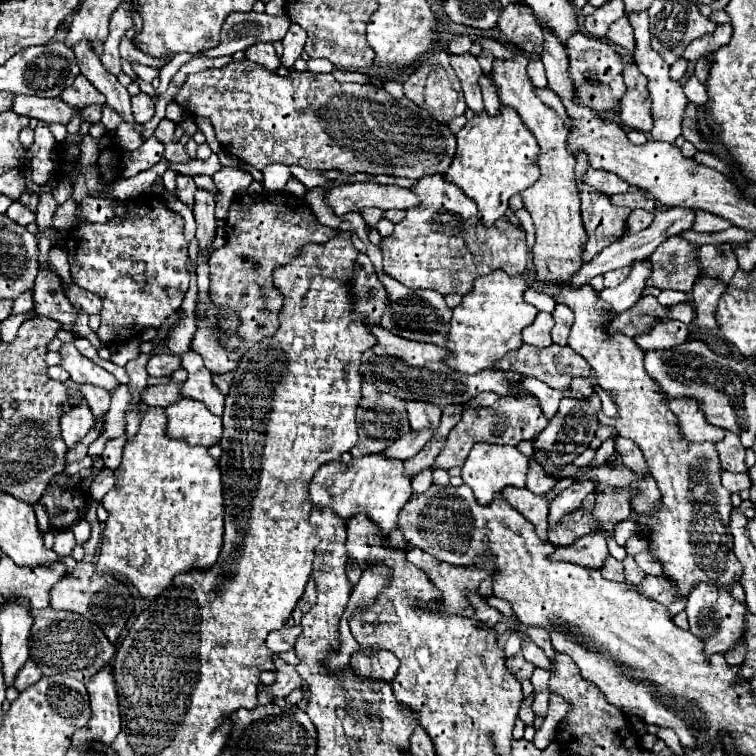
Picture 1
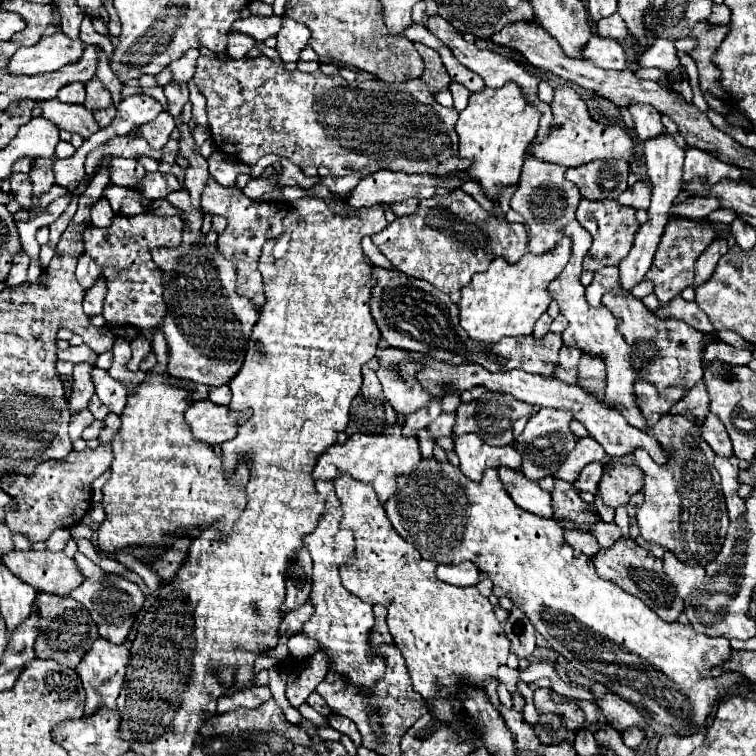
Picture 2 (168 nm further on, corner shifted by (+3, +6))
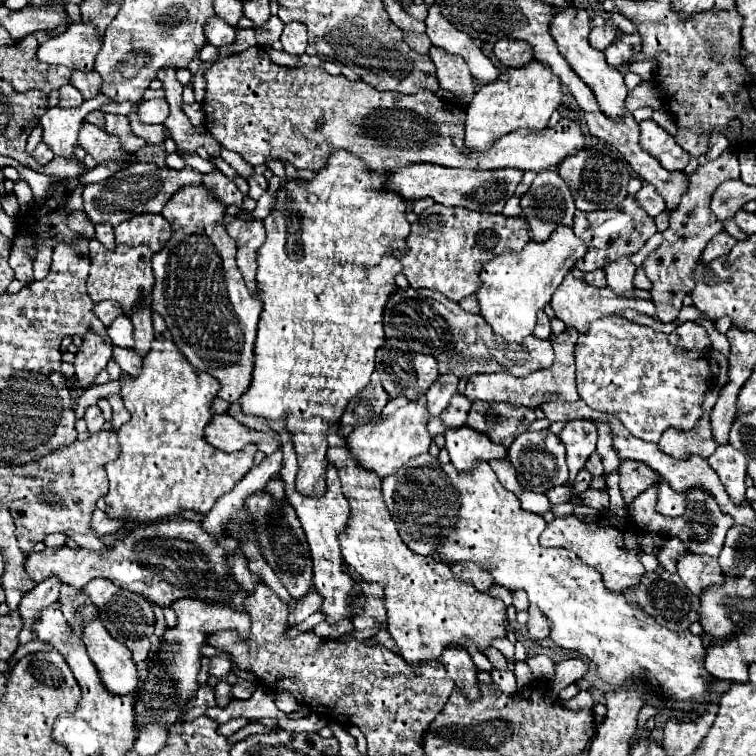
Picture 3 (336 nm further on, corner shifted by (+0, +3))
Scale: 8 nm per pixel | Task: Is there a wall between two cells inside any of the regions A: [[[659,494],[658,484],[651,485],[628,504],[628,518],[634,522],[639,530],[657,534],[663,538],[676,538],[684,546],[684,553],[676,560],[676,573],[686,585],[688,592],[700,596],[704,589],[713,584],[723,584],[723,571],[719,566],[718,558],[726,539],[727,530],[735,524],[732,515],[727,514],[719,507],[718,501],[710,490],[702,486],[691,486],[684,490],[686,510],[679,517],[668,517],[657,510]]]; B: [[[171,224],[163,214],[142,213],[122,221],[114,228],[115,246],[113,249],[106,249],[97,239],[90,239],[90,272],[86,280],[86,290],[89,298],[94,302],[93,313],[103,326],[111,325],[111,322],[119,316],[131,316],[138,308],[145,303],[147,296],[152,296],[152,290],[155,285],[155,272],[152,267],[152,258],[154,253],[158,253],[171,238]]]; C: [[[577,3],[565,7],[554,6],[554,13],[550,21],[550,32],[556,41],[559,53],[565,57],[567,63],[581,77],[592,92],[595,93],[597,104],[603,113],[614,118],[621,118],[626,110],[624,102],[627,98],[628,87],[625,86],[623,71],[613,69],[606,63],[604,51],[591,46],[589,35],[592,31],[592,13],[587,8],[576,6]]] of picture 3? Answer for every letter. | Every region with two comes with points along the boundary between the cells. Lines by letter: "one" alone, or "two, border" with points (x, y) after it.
A: two, border (684, 552), (701, 555), (717, 558)
B: two, border (94, 302), (110, 299), (119, 306), (122, 315)
C: one

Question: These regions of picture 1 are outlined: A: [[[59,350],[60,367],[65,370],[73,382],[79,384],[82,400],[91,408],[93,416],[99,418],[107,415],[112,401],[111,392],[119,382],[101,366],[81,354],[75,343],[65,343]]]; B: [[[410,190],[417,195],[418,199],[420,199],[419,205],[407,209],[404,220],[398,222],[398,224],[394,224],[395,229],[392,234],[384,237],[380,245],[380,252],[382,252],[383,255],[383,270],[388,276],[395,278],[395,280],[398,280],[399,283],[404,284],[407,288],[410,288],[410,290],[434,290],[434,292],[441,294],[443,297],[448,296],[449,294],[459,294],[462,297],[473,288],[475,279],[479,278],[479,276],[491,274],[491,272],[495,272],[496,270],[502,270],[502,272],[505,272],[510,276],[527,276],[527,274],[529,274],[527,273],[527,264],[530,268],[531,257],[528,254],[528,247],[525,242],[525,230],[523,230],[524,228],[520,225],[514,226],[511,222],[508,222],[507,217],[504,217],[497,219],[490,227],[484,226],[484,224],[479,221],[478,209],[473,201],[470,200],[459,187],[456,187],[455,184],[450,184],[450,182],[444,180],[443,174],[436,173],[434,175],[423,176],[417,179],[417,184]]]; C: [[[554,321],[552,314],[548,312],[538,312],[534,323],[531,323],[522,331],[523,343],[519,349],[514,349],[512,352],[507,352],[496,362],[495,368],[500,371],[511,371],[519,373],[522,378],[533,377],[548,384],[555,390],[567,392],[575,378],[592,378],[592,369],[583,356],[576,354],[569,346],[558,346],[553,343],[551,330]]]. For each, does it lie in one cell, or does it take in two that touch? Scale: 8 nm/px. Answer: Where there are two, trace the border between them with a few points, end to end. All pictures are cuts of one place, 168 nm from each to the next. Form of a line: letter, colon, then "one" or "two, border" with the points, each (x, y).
A: two, border (79, 385), (84, 382), (92, 383), (95, 386), (102, 387), (109, 393)
B: one
C: two, border (554, 343), (543, 347), (529, 343), (524, 344)

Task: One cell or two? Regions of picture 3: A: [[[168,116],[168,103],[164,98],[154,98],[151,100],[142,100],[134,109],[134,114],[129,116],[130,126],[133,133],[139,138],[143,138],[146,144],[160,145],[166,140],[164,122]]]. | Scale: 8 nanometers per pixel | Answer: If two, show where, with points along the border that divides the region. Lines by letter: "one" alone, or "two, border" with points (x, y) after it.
A: two, border (133, 114), (141, 122), (163, 124)

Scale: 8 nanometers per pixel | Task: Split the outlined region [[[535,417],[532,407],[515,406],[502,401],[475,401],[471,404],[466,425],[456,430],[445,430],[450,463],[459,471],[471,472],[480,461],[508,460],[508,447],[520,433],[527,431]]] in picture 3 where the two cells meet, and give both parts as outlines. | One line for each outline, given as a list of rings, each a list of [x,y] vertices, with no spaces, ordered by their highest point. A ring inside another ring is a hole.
[[[475,401],[471,404],[466,424],[483,433],[498,445],[508,448],[535,421],[535,410],[502,401]]]
[[[467,424],[456,430],[445,430],[450,463],[457,470],[471,472],[480,461],[508,460],[508,448],[498,445]]]

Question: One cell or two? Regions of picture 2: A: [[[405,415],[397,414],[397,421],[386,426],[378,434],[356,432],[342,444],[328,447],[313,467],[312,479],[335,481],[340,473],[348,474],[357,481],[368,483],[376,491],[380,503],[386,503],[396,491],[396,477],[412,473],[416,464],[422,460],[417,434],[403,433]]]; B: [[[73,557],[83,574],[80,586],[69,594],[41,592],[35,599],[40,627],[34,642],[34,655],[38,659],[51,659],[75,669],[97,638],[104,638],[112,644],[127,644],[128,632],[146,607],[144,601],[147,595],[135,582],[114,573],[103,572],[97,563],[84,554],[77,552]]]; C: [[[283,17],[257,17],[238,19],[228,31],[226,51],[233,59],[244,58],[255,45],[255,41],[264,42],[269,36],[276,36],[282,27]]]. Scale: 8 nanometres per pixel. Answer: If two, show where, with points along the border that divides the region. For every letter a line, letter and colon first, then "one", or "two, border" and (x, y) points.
A: one
B: two, border (68, 595), (79, 601), (87, 609), (98, 628), (97, 632), (101, 636)
C: two, border (231, 29), (247, 33), (255, 40)

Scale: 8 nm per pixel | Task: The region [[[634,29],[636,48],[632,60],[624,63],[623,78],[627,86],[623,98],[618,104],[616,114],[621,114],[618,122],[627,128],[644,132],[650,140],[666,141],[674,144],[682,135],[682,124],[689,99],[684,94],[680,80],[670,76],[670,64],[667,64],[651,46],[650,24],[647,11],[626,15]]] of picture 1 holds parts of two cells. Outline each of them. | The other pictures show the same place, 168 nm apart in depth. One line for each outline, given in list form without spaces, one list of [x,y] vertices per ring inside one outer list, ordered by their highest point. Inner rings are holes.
[[[647,11],[636,12],[626,15],[634,29],[636,48],[632,53],[632,61],[635,61],[636,68],[640,70],[648,79],[647,89],[651,98],[651,114],[654,126],[651,133],[648,133],[650,140],[666,141],[674,144],[678,136],[682,135],[682,124],[685,110],[689,104],[689,99],[684,94],[680,80],[674,80],[670,76],[670,64],[667,64],[653,50],[651,46],[650,24]]]
[[[632,60],[624,63],[622,74],[627,88],[616,111],[616,114],[621,114],[618,122],[627,130],[633,129],[648,135],[654,126],[652,103],[647,89],[648,79]]]

